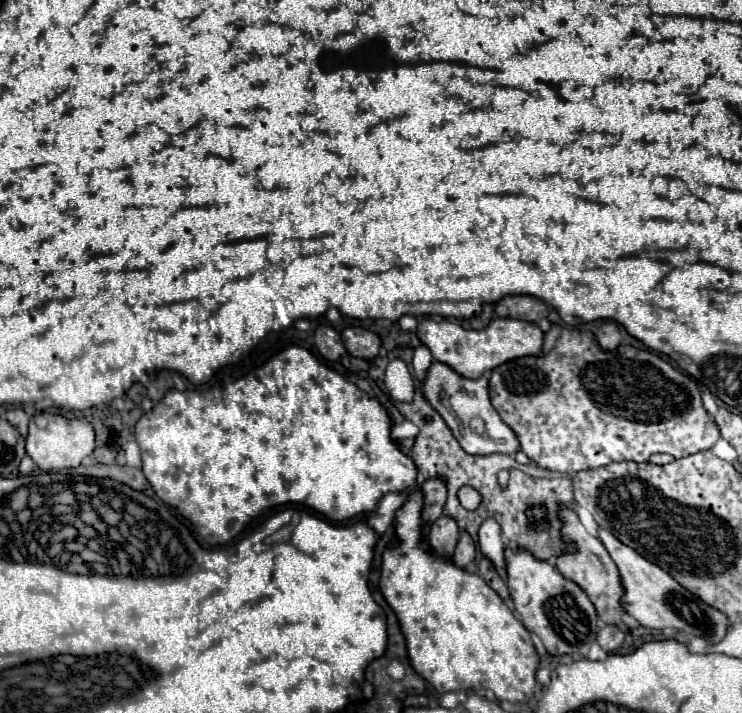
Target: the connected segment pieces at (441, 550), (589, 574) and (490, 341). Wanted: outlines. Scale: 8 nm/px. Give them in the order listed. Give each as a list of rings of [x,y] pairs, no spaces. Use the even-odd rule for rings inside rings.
[[[441,516],[437,518],[437,522],[431,524],[429,534],[427,534],[427,544],[429,548],[445,558],[453,556],[453,550],[457,546],[459,540],[459,526],[451,516]]]
[[[559,504],[559,520],[561,520],[561,540],[565,544],[573,544],[575,546],[575,552],[563,552],[561,556],[557,556],[559,572],[565,574],[565,578],[573,578],[573,582],[577,582],[587,592],[589,600],[597,608],[599,618],[605,624],[621,626],[621,630],[627,632],[627,626],[619,618],[619,612],[623,608],[621,608],[621,582],[619,582],[619,574],[617,574],[615,562],[609,558],[605,546],[583,528],[583,524],[577,518],[577,514],[571,508],[567,508],[565,504]]]
[[[423,318],[417,336],[431,350],[435,360],[453,366],[453,370],[465,378],[479,378],[483,372],[491,372],[495,366],[507,360],[541,354],[545,334],[539,324],[513,318],[493,318],[483,330],[467,330],[449,318]]]

